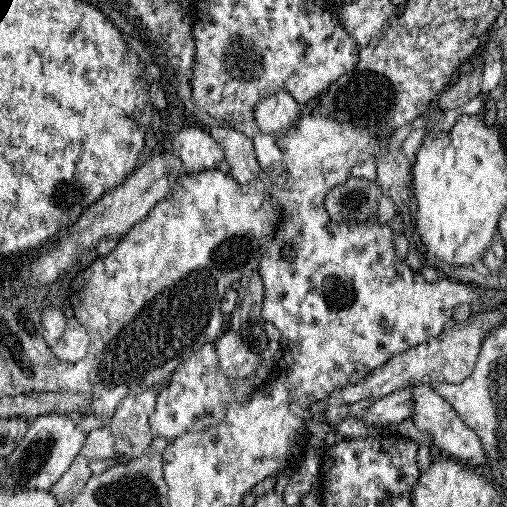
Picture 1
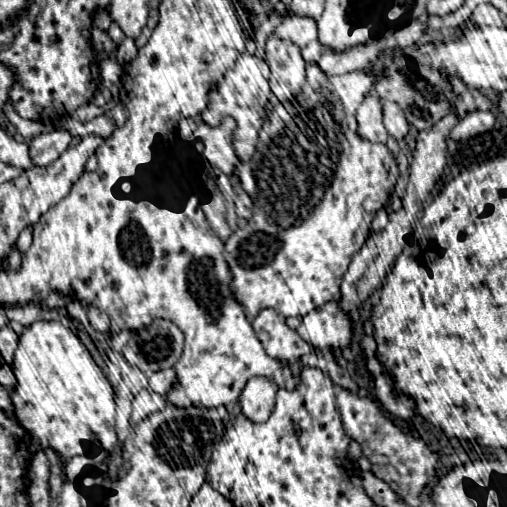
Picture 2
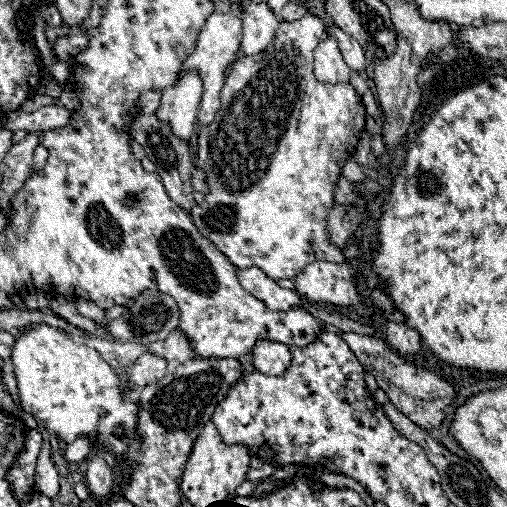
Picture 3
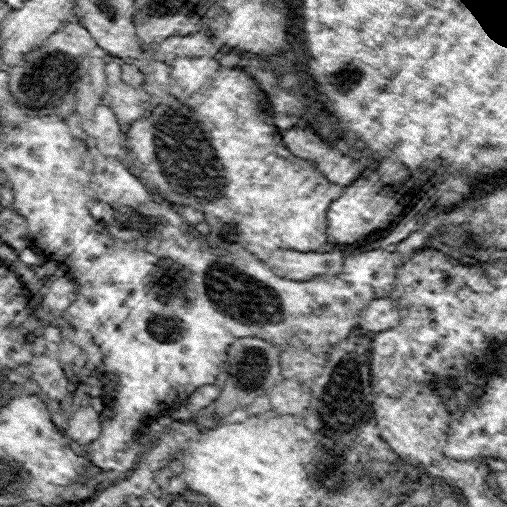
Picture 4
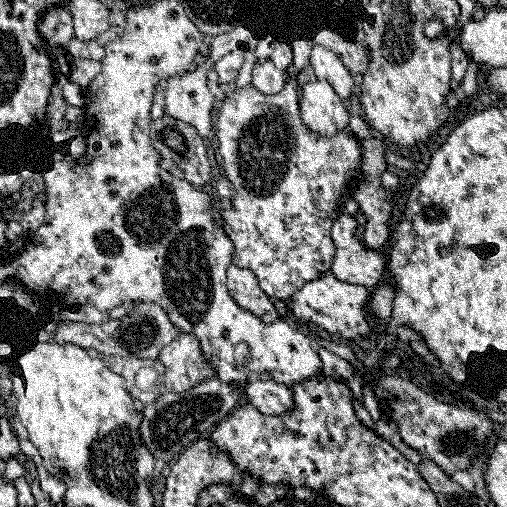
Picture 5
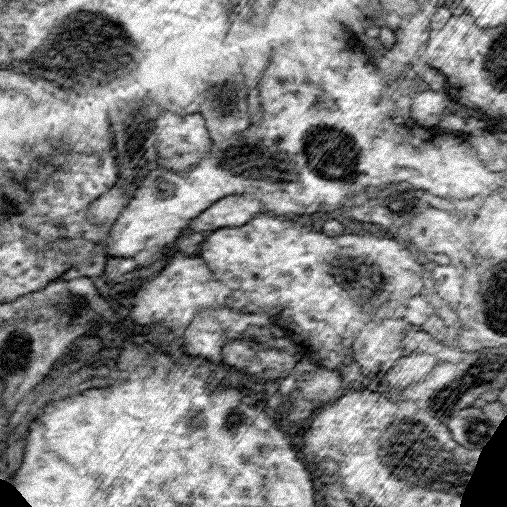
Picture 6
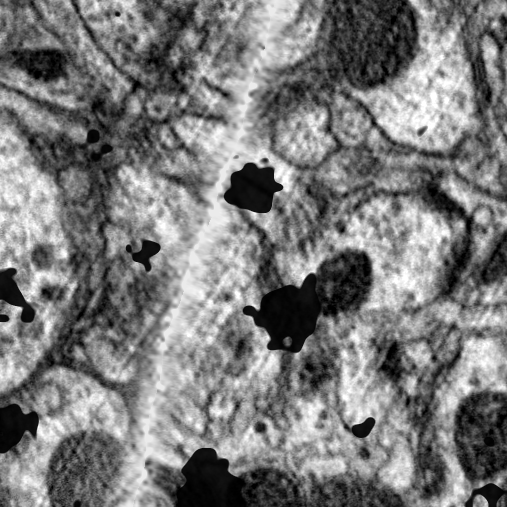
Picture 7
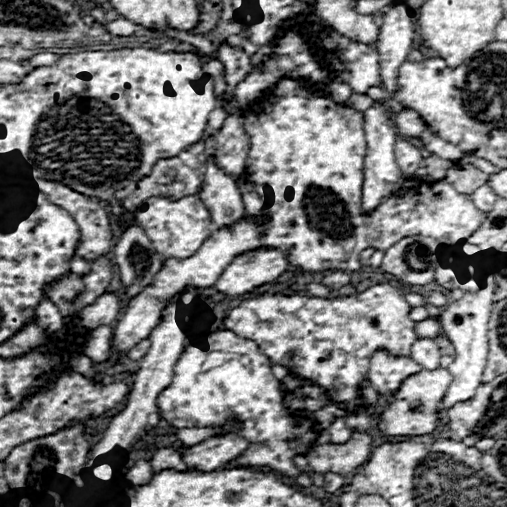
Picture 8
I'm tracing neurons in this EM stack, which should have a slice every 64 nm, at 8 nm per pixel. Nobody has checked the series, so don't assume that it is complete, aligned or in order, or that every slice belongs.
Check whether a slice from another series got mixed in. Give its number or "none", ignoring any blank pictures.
none

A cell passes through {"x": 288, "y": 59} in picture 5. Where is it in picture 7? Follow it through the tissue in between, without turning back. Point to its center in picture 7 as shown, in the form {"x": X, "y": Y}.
{"x": 216, "y": 430}

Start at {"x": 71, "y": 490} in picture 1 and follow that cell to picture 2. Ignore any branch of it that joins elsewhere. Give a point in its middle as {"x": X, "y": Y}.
{"x": 311, "y": 4}

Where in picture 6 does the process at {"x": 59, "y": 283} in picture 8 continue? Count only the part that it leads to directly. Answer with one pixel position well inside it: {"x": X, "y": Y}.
{"x": 33, "y": 181}

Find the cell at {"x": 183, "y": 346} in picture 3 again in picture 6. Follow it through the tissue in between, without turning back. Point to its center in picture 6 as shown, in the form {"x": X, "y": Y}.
{"x": 181, "y": 142}

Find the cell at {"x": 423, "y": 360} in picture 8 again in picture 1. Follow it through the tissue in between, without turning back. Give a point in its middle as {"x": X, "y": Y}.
{"x": 129, "y": 424}

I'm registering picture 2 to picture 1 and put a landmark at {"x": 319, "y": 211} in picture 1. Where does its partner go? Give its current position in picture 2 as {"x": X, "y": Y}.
{"x": 185, "y": 325}

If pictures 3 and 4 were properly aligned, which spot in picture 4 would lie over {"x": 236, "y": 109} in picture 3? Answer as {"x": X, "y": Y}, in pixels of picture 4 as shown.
{"x": 162, "y": 157}

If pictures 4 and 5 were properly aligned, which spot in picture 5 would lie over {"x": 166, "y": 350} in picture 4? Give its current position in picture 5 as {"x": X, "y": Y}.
{"x": 93, "y": 258}

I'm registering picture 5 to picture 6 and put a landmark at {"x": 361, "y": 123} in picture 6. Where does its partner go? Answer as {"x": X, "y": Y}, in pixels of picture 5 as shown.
{"x": 107, "y": 201}

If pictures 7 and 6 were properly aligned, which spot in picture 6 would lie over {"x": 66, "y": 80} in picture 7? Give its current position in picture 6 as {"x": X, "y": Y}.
{"x": 35, "y": 341}

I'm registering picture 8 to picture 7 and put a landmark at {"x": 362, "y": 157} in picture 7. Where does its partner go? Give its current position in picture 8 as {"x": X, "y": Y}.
{"x": 208, "y": 171}

